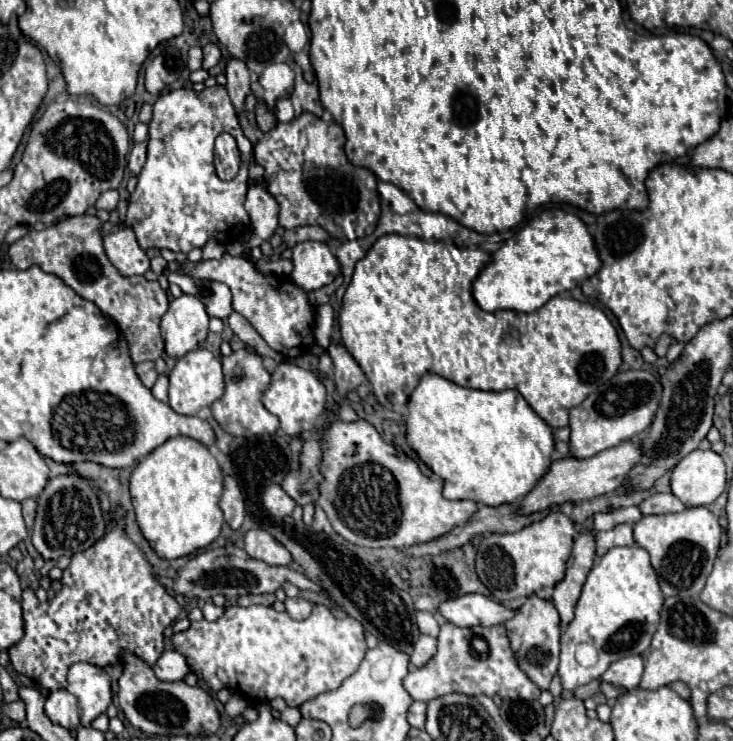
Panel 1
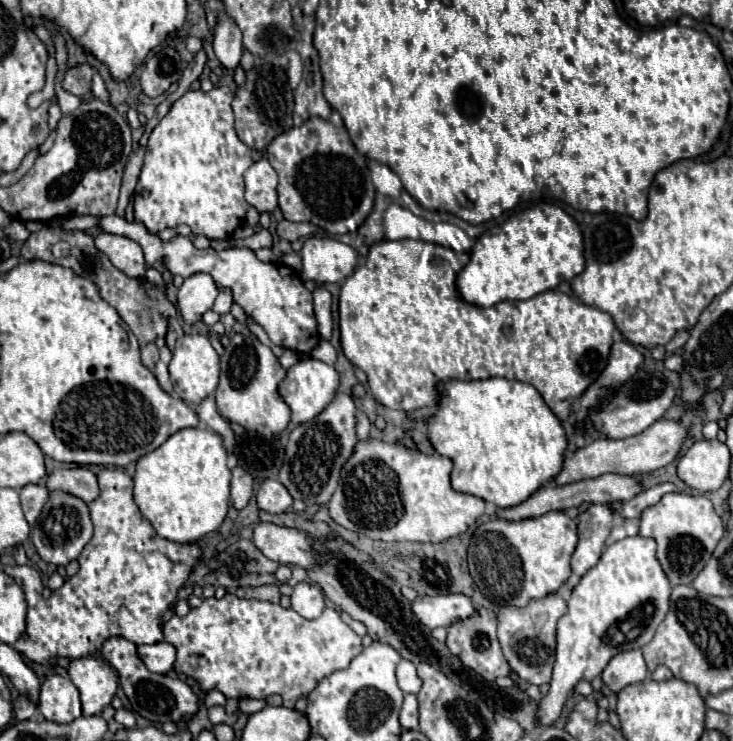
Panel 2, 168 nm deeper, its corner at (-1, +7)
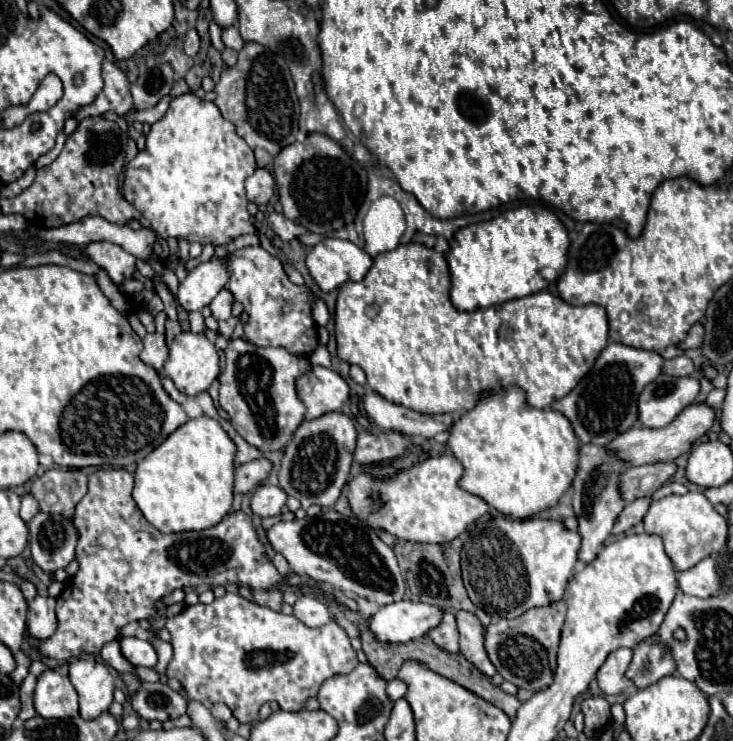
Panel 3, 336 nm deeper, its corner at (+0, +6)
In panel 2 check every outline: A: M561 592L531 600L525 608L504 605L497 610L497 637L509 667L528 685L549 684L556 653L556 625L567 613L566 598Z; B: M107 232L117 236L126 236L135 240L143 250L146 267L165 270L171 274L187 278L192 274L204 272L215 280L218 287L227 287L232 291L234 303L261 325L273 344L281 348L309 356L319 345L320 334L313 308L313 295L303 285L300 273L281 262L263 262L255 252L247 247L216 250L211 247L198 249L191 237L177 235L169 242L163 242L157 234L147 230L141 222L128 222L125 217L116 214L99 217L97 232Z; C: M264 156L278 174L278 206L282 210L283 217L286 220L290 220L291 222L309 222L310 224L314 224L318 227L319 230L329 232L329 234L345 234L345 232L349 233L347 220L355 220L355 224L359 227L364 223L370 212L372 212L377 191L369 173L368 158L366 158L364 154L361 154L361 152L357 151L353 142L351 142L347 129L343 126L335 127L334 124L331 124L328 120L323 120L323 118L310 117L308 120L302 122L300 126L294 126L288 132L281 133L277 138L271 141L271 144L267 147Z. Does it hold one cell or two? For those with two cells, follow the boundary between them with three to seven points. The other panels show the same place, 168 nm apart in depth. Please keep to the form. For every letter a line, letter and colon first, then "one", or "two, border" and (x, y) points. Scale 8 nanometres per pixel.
A: one
B: one
C: one

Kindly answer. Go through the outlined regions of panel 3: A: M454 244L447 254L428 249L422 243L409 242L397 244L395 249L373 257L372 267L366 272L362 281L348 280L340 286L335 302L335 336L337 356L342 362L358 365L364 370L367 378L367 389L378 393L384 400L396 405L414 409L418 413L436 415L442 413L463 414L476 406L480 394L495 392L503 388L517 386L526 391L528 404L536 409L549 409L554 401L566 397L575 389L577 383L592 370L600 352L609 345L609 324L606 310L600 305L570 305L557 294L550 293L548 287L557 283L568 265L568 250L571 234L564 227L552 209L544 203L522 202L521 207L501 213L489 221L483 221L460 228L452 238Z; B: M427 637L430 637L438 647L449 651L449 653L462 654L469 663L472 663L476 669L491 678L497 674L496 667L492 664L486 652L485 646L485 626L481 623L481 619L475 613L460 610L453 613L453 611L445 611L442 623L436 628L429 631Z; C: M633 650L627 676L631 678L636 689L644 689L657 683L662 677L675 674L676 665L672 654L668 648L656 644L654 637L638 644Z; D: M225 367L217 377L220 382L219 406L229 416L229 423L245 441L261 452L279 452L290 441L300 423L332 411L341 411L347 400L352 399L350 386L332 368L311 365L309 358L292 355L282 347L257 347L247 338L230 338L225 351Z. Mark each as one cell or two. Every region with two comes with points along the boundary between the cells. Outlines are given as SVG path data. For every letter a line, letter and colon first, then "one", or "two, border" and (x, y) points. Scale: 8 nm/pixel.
A: two, border (445, 254), (451, 284), (449, 298), (459, 310), (474, 310), (544, 290)
B: two, border (454, 613), (458, 631), (459, 651)
C: one
D: two, border (311, 365), (294, 381), (296, 395), (304, 406), (305, 419)

